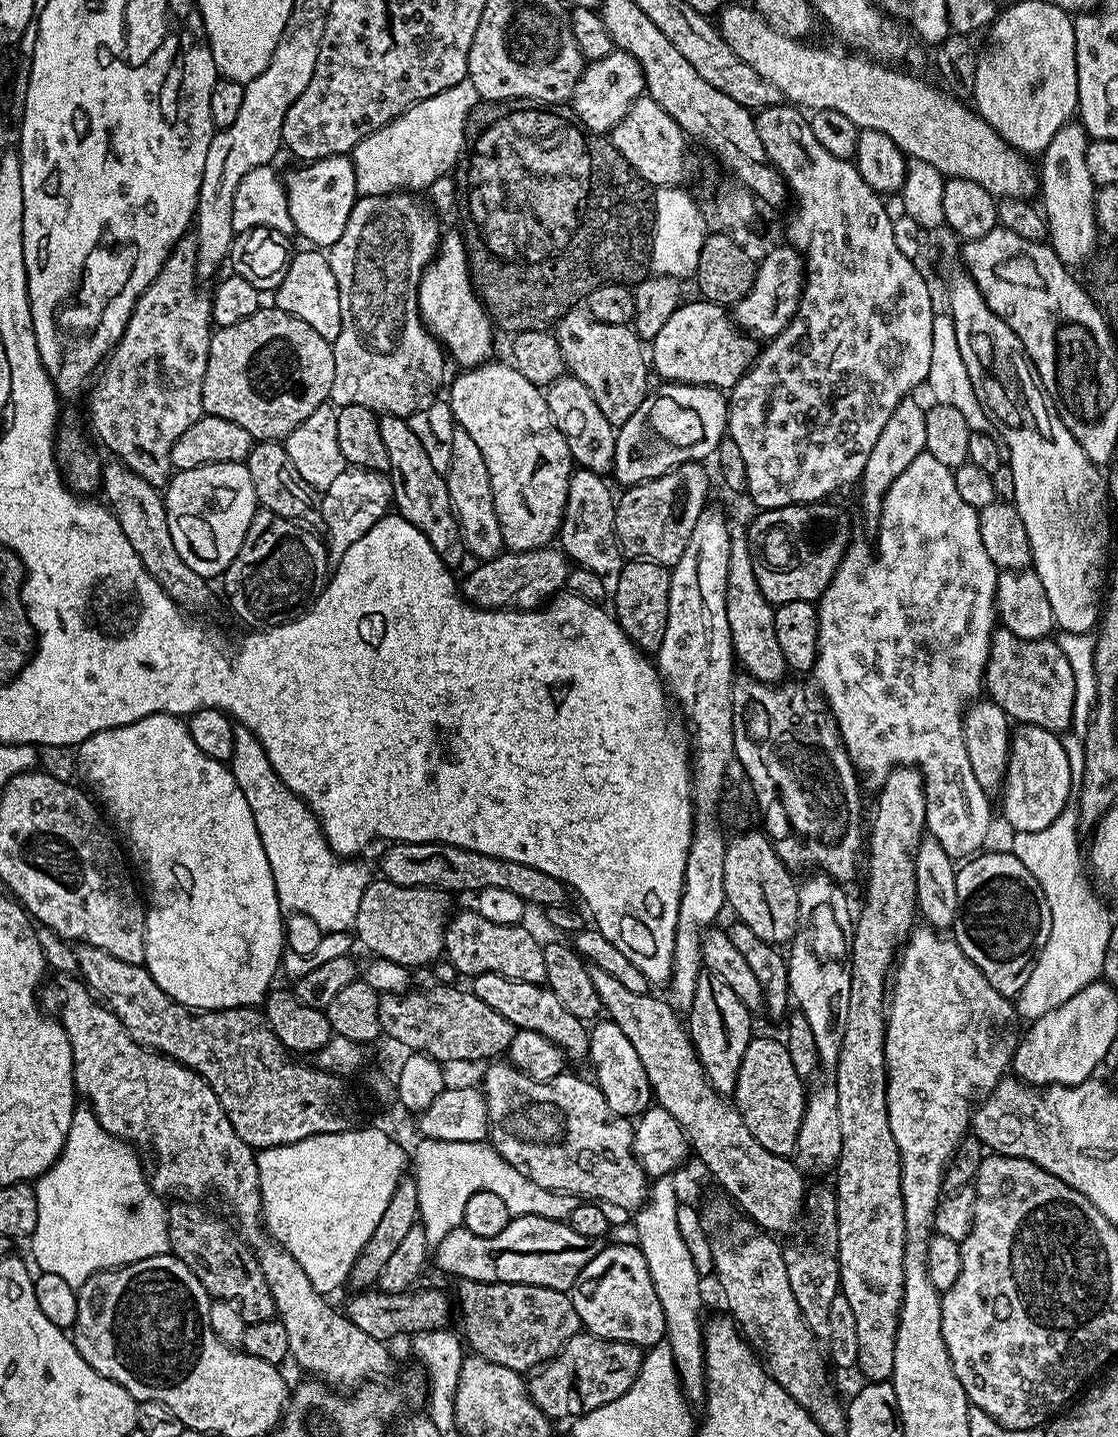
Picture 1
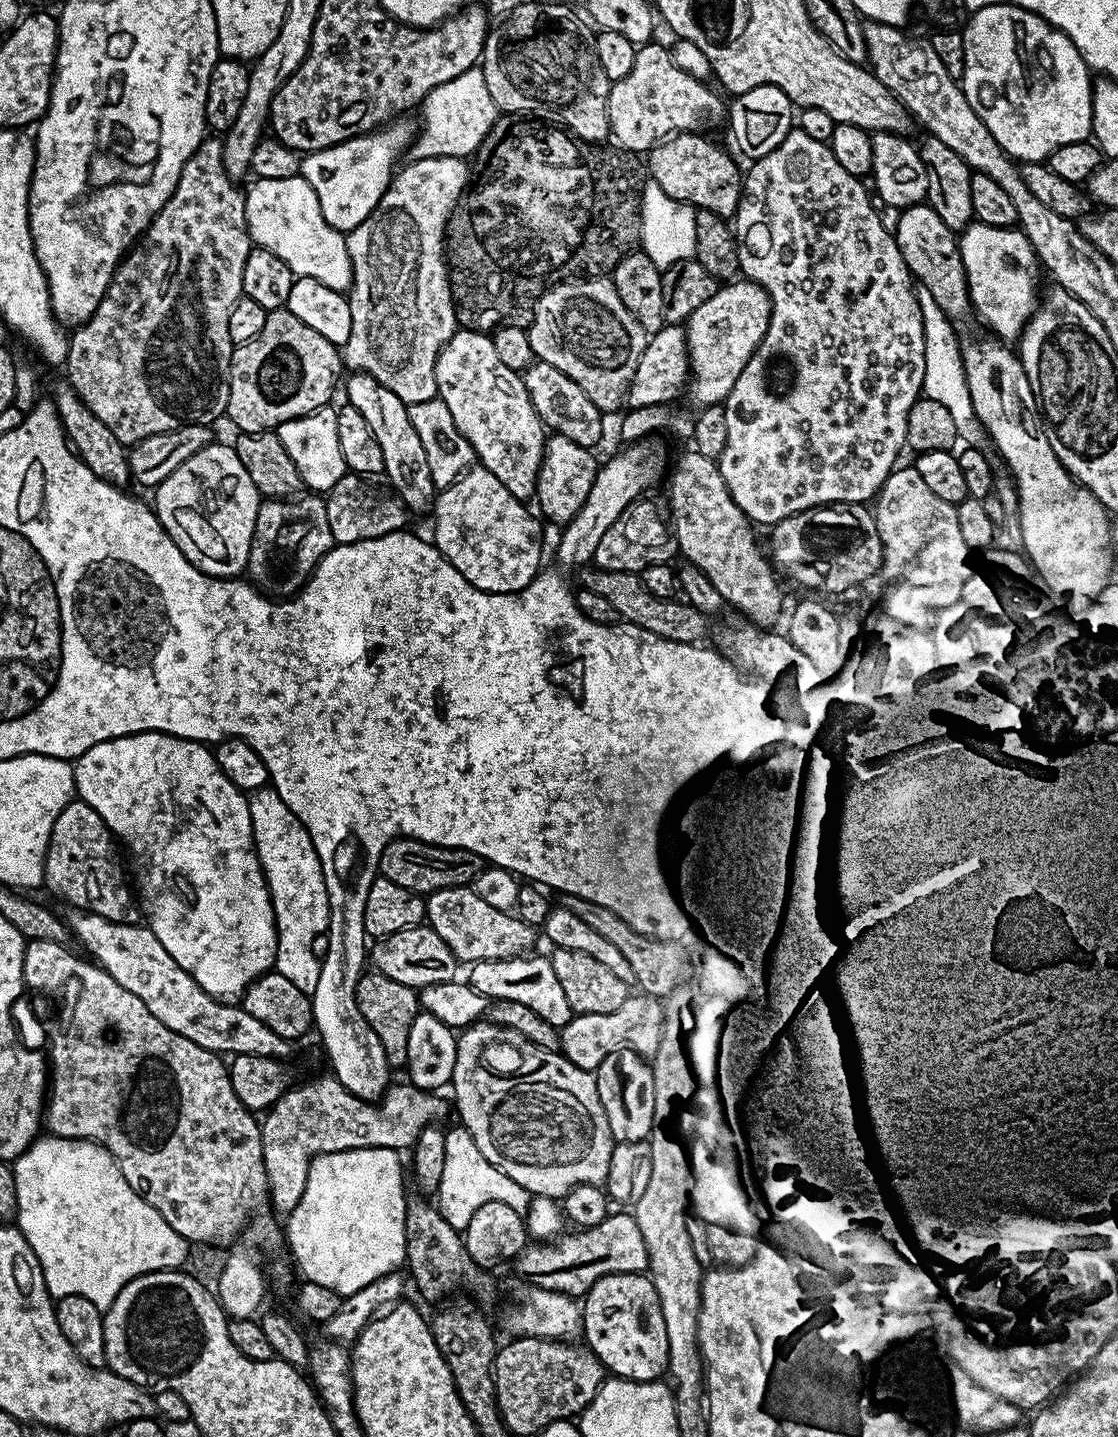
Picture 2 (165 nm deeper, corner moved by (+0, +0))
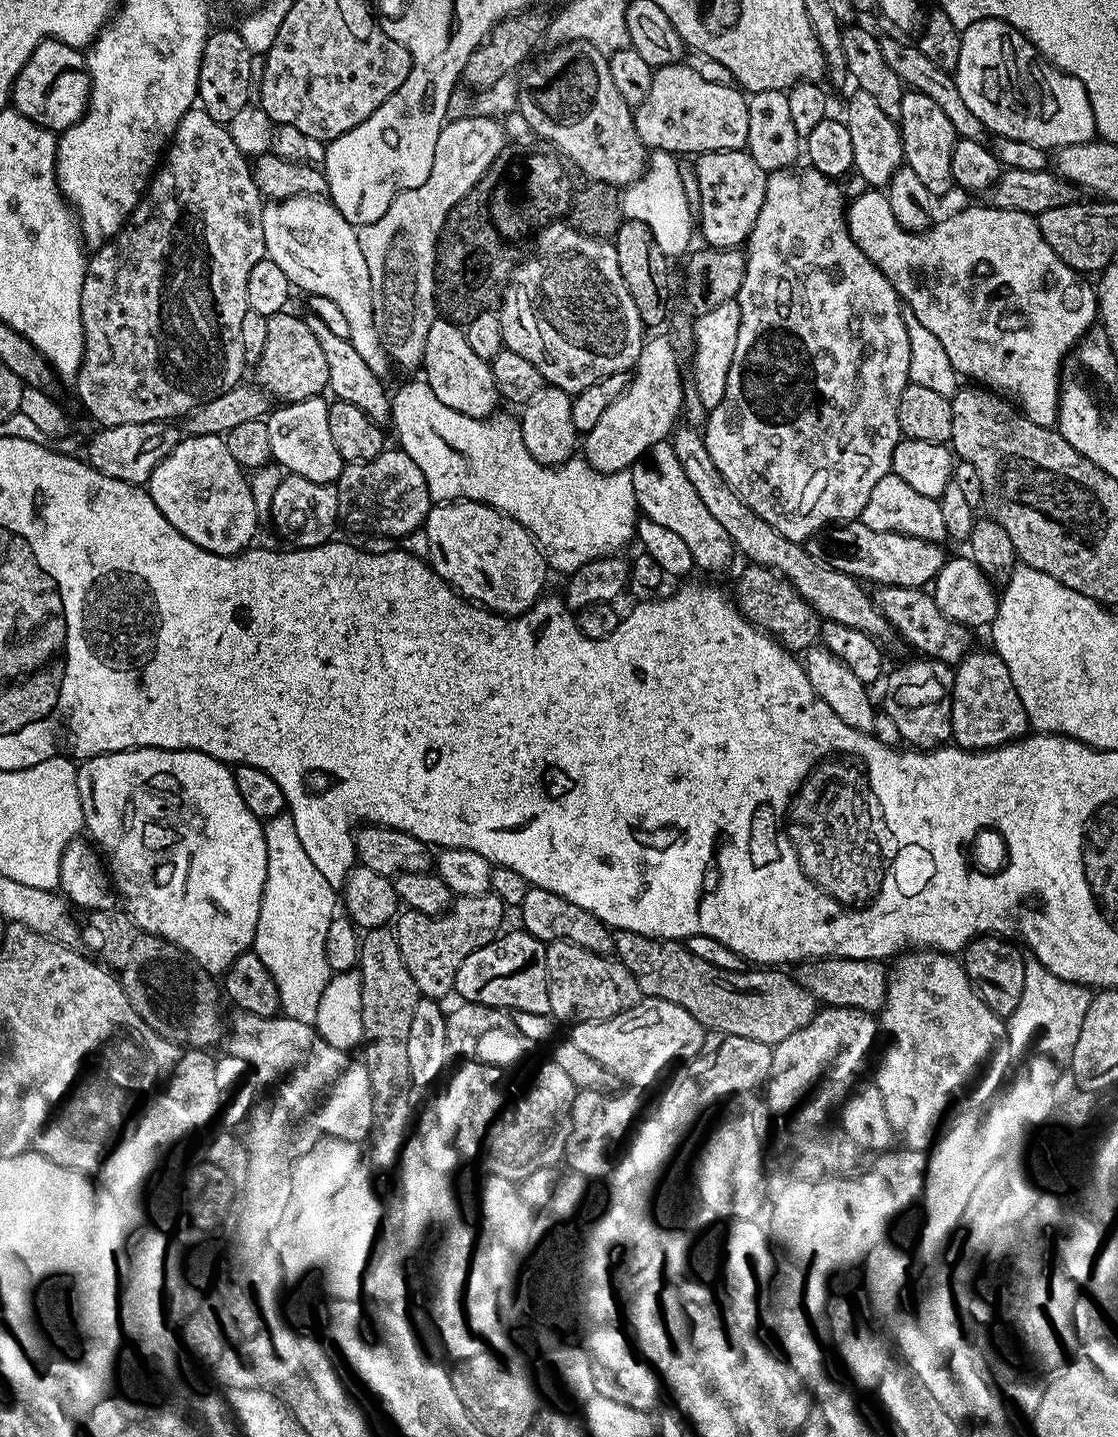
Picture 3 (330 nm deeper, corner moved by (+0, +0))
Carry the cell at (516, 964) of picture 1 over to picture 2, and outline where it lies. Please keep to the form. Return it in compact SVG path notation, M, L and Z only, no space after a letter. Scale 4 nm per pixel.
M470 886L443 888L437 892L427 893L424 901L424 915L427 927L432 928L434 934L438 934L438 938L442 938L442 942L446 942L446 946L454 953L457 961L464 963L465 960L465 965L468 966L483 960L509 960L515 956L523 956L535 949L532 947L536 944L536 936L538 940L537 929L522 922L512 912L494 910L494 906L489 906L485 900L478 898L478 894Z

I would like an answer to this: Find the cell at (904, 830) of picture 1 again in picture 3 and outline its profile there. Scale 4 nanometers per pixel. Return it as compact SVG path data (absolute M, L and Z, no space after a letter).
M916 658L913 664L904 664L887 673L884 684L882 711L898 725L898 734L905 745L916 750L931 750L947 745L952 740L952 677L954 668L931 658Z

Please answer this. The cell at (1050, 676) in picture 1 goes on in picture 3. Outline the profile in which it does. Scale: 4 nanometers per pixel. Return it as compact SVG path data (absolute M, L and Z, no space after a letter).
M885 584L875 589L875 607L888 619L889 629L896 632L912 648L917 648L924 658L940 660L943 664L953 666L960 663L973 647L973 633L963 624L954 622L938 610L934 598L924 588L907 588L906 586L890 586Z

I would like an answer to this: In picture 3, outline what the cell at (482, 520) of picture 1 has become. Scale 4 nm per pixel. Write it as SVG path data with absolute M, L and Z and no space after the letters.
M477 500L436 502L431 505L422 529L430 544L427 556L429 565L463 599L473 601L493 614L506 617L523 616L541 599L544 579L550 576L548 561L537 544L536 537L531 536L517 520L510 518L505 512L499 512L489 504L479 504Z

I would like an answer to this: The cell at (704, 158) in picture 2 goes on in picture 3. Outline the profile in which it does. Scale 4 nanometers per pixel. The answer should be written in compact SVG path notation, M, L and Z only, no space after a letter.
M746 150L739 152L702 152L695 157L699 193L701 195L701 210L698 215L698 232L704 235L703 243L710 248L737 248L747 241L750 230L758 218L758 210L766 196L768 173L754 162L754 158Z

